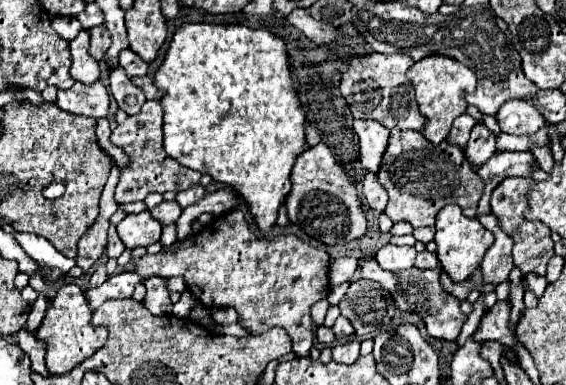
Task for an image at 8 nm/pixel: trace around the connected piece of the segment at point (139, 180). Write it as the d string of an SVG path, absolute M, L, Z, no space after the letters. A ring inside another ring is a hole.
M146 100L142 104L142 110L136 116L128 116L126 122L118 124L112 130L110 140L112 140L112 144L118 144L128 156L128 164L126 164L126 168L122 168L120 182L116 186L118 204L144 200L146 194L150 194L150 192L164 194L168 190L172 190L172 192L188 190L200 182L202 174L178 164L174 158L170 158L164 152L164 148L162 148L162 108L160 108L160 102L156 102L156 100Z

